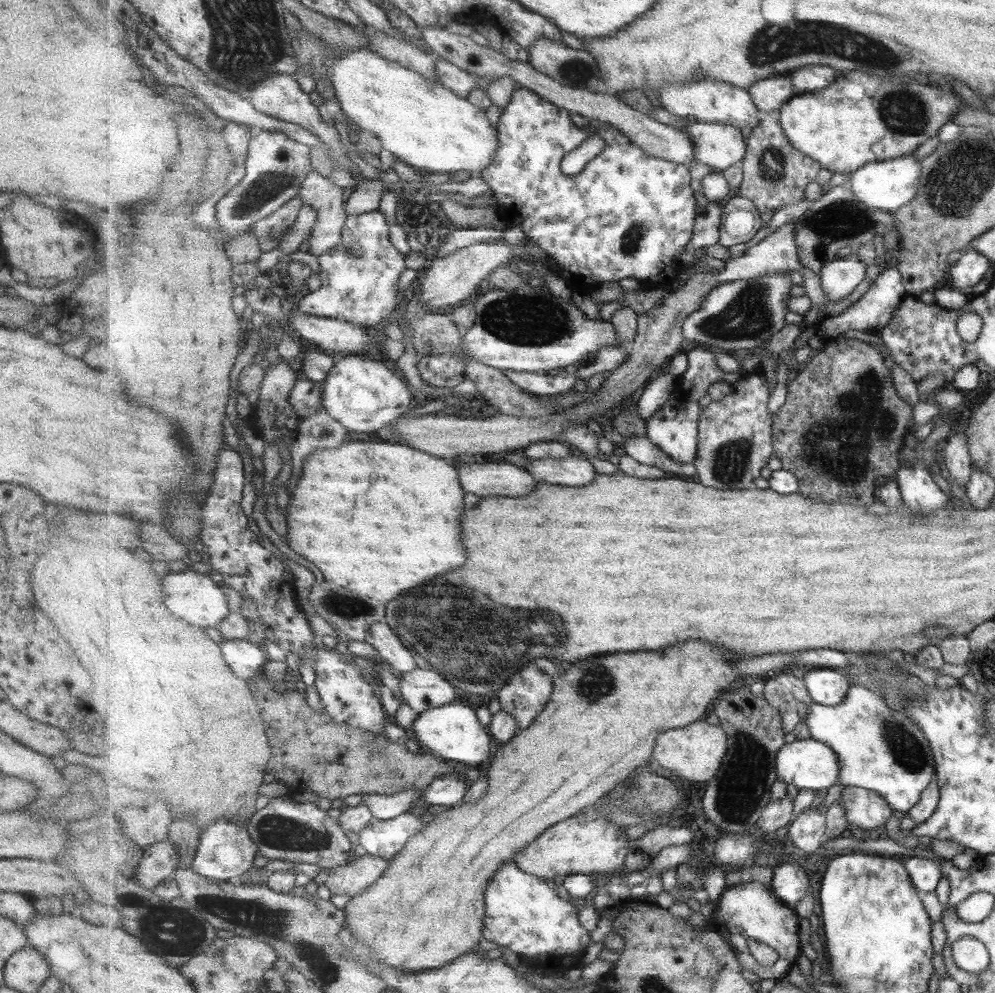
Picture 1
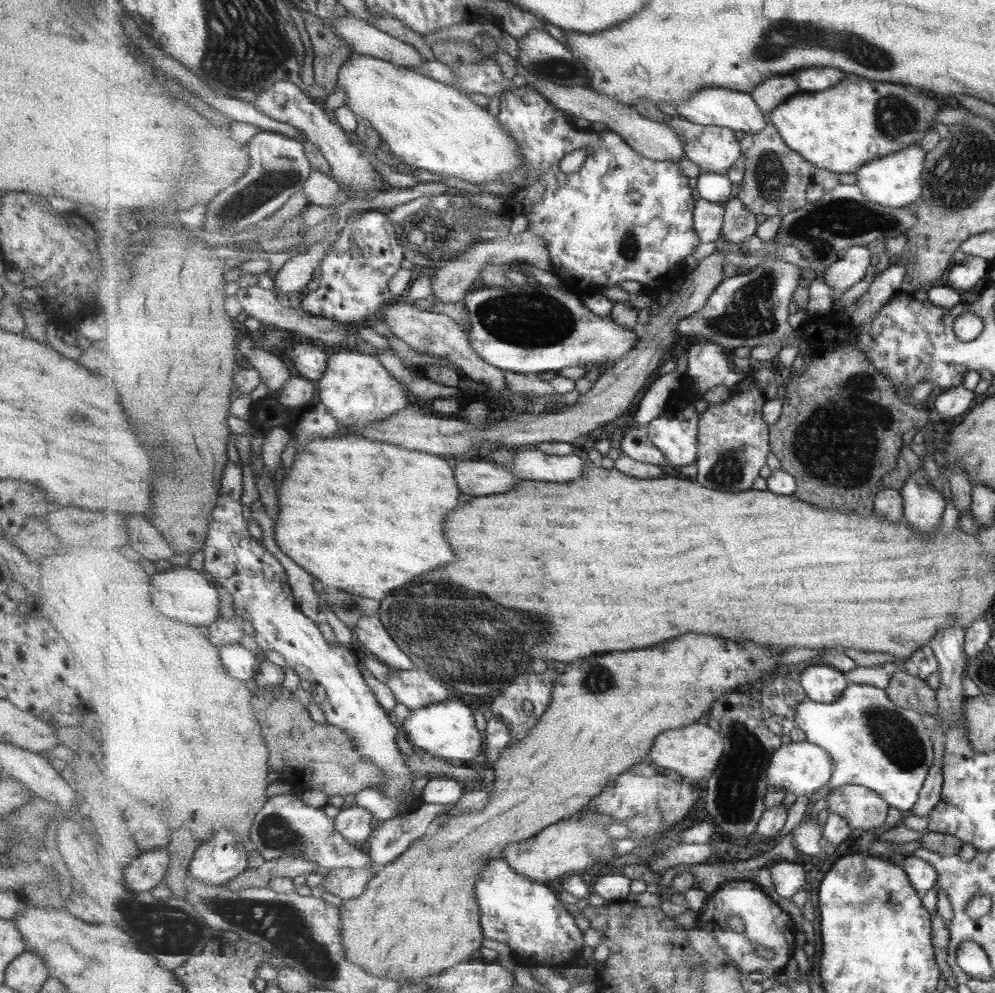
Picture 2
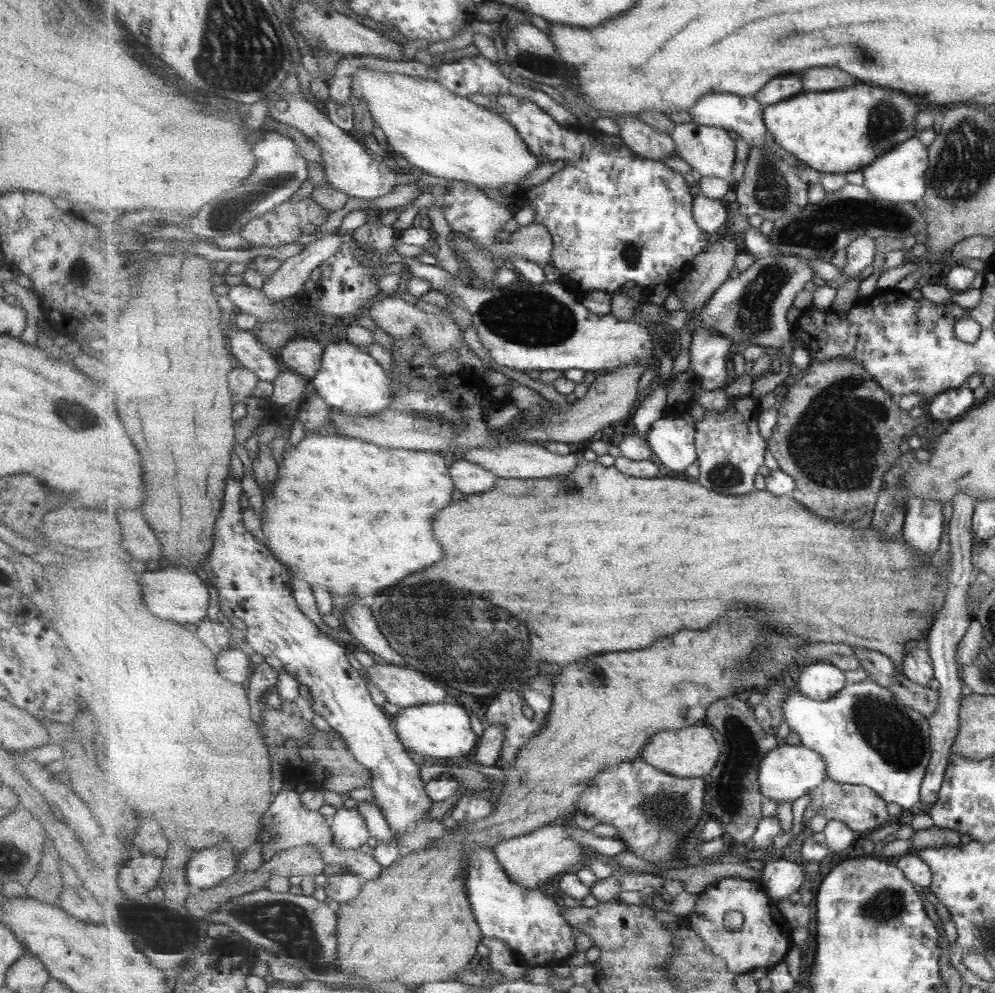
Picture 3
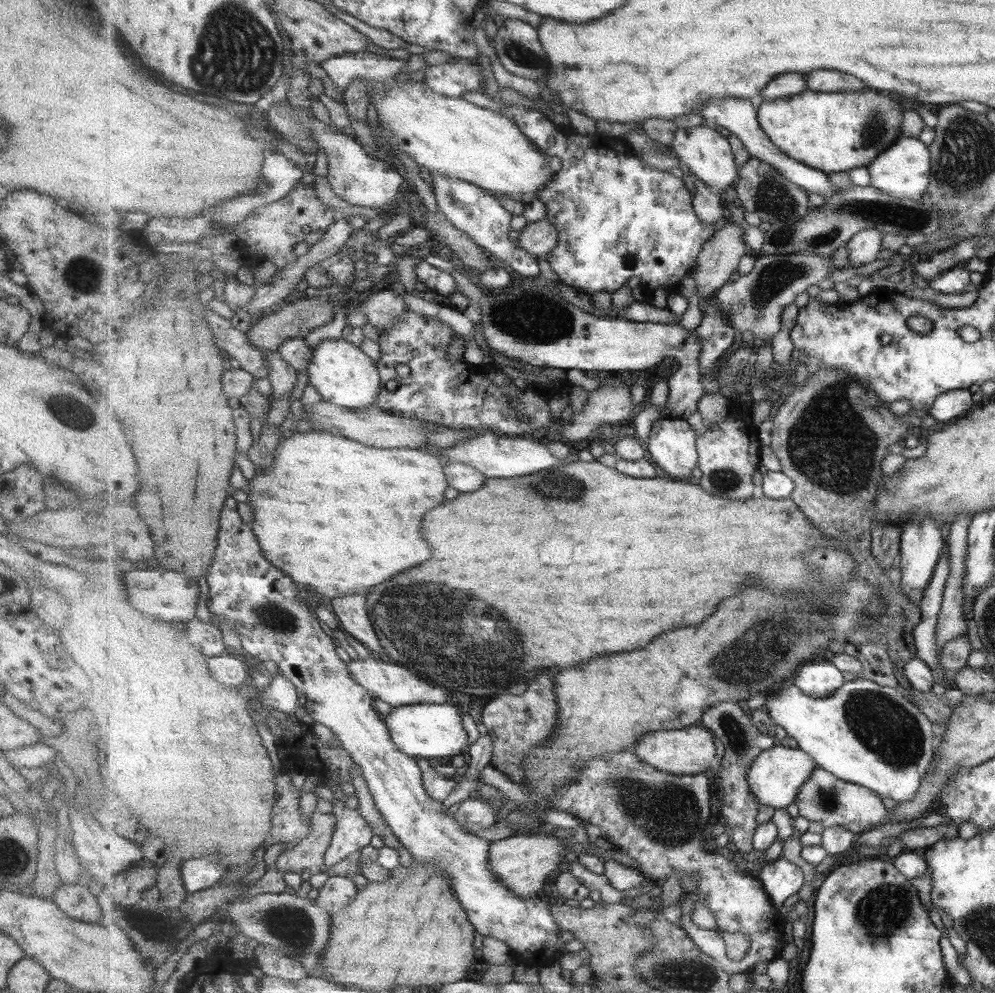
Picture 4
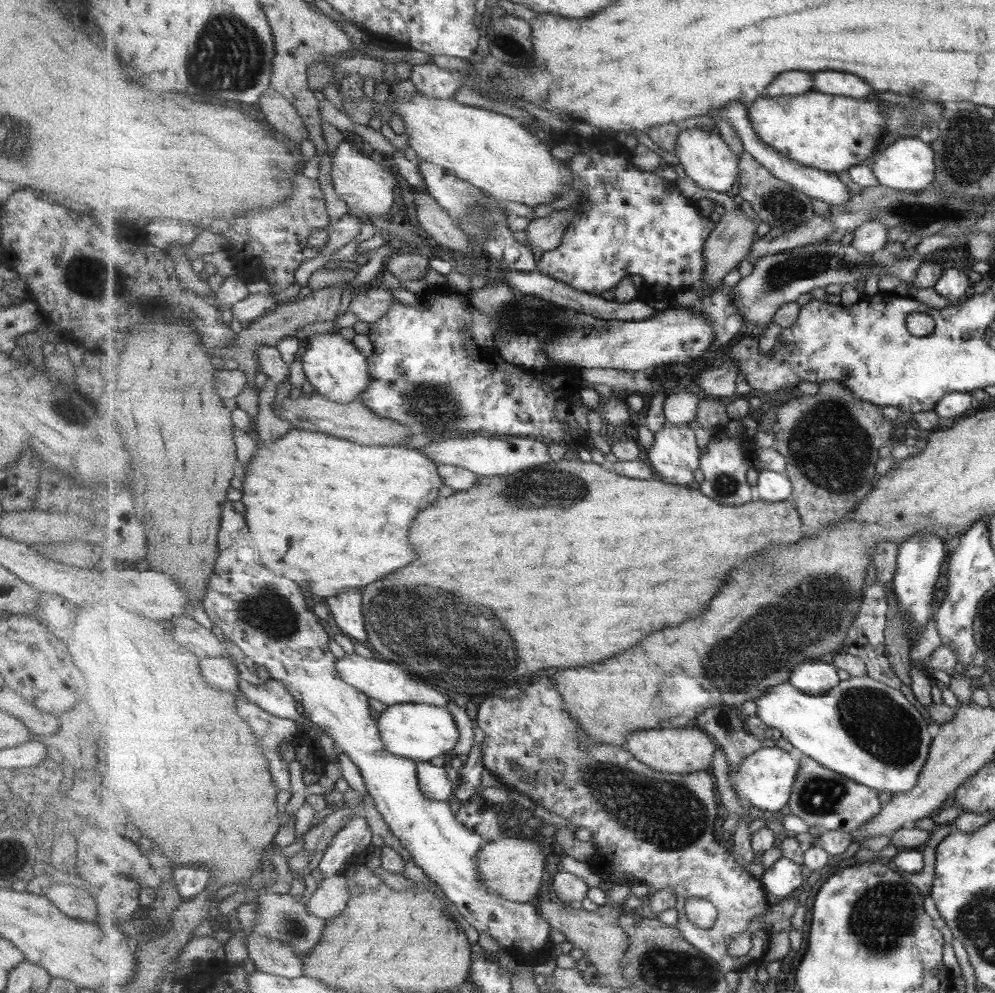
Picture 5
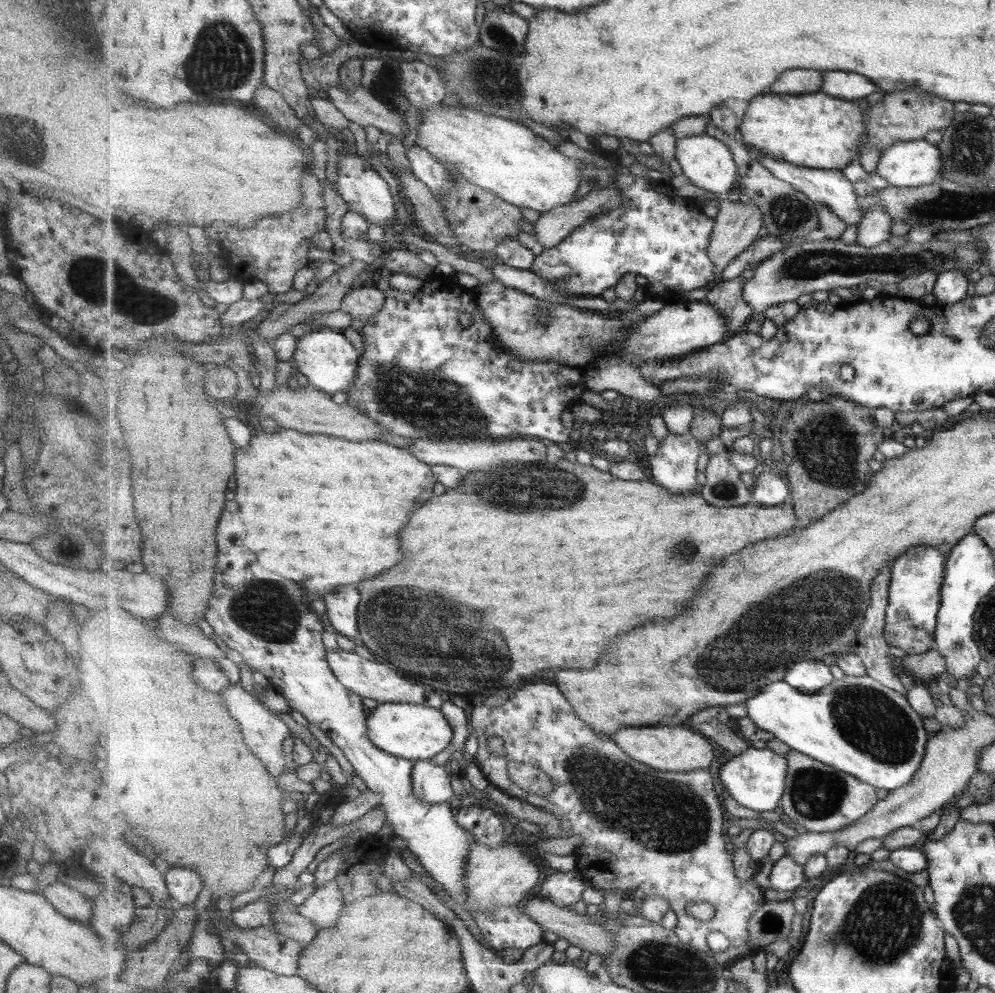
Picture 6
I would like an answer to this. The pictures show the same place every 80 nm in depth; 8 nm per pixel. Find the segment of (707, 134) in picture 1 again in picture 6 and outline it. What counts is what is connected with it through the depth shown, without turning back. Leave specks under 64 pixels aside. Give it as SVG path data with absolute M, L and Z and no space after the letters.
M696 135L678 140L676 160L682 167L683 174L690 182L700 189L704 189L715 195L727 194L740 180L739 167L731 153L731 149L716 137Z

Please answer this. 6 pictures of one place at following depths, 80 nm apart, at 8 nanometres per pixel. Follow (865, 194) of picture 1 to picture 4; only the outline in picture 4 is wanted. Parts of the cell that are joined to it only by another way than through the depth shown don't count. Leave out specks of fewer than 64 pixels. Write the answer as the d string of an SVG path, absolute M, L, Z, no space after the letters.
M904 136L897 140L897 144L893 144L889 150L877 156L877 160L868 167L868 170L873 177L873 188L879 188L887 196L920 200L926 191L925 188L928 188L931 165L932 158L929 156L928 146L918 139Z

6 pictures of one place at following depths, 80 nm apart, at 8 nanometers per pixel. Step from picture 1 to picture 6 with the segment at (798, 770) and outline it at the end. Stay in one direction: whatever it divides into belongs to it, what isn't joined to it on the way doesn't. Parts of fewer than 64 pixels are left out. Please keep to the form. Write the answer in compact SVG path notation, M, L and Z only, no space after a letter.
M768 747L765 749L751 748L741 756L732 758L718 769L718 778L728 794L741 806L755 812L775 810L785 790L788 771L787 756L777 755Z

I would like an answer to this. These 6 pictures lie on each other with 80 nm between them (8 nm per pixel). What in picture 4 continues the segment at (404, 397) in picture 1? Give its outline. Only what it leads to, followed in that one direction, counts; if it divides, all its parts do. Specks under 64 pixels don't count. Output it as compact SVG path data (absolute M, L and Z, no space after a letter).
M325 338L313 351L308 364L309 382L317 388L325 401L345 408L365 408L376 404L381 377L375 360L372 360L352 342L341 338Z

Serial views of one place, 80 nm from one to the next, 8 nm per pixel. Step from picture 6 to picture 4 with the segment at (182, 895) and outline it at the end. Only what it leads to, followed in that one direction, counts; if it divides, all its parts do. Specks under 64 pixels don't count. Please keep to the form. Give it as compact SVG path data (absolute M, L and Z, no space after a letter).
M205 856L182 861L182 879L189 893L210 889L228 870L224 858Z

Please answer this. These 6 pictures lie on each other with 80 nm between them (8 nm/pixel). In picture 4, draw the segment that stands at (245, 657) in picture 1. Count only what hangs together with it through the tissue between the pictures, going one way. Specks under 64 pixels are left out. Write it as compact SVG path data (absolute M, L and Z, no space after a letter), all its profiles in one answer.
M229 652L225 655L208 657L209 671L221 685L239 689L249 676L252 666L243 661L240 654Z

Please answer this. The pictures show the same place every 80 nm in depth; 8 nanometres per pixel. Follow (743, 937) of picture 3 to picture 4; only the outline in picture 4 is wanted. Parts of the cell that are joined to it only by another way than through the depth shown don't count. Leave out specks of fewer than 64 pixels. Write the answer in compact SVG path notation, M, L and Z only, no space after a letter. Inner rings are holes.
M615 752L603 758L593 758L585 764L585 768L575 772L579 776L579 788L562 788L558 797L554 798L552 808L556 811L568 812L579 818L584 824L600 826L602 835L612 842L615 849L623 850L636 862L636 868L642 875L653 882L663 883L673 877L679 879L686 874L698 872L697 887L693 892L686 892L680 903L682 910L682 926L701 950L713 957L731 974L749 973L756 964L779 958L783 945L781 931L785 920L780 919L780 912L772 898L766 893L759 878L751 877L739 870L739 864L733 862L725 850L707 850L705 848L705 828L711 824L713 808L711 808L711 780L707 773L698 775L674 775L653 768L652 764L641 762L641 758L633 752ZM705 901L717 917L717 930L705 930L693 922L692 912L696 902ZM722 930L732 933L745 933L752 942L751 952L737 964L727 956L727 946L723 940Z

